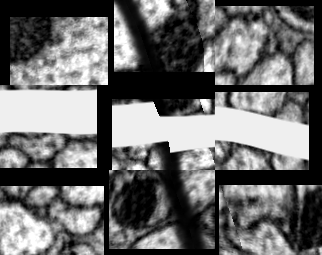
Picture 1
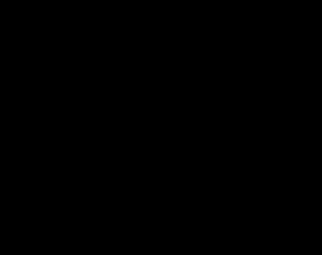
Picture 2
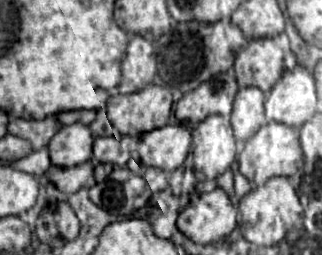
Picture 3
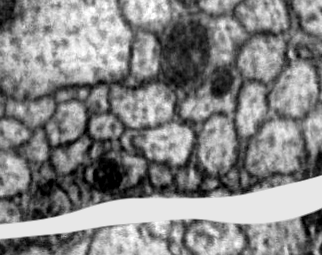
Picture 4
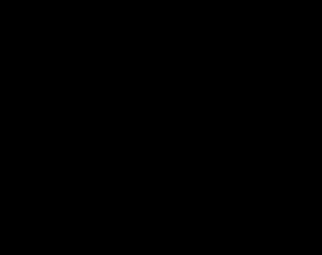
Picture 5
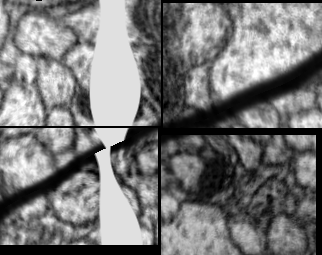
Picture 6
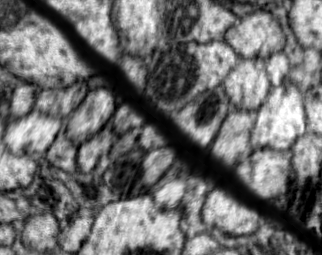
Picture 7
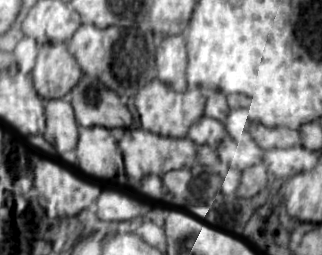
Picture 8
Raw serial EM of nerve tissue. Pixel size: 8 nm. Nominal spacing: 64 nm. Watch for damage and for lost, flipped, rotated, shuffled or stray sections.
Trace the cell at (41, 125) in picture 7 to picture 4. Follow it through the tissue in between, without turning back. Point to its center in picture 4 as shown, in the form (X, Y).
(8, 131)

